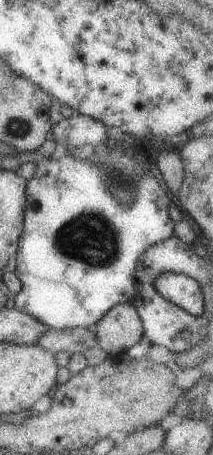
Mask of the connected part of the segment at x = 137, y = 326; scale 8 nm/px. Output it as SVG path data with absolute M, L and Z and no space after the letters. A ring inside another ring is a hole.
M130 303L114 305L106 313L103 313L102 318L95 325L97 345L102 349L102 352L110 357L129 355L134 343L143 337L141 320L136 309Z

